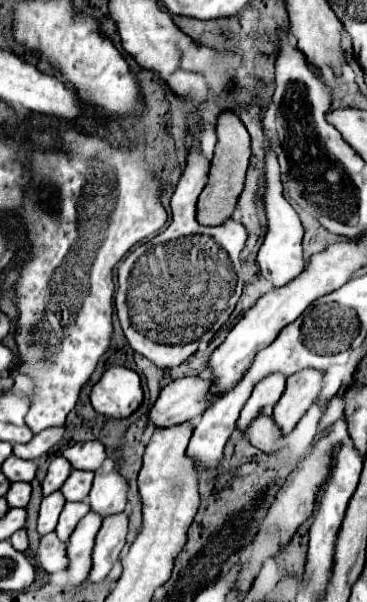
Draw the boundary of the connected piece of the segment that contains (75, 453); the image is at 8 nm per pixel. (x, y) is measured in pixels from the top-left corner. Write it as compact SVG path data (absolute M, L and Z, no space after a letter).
M98 440L76 442L74 446L66 448L62 454L72 464L72 468L78 468L78 470L98 470L106 460L104 444Z

